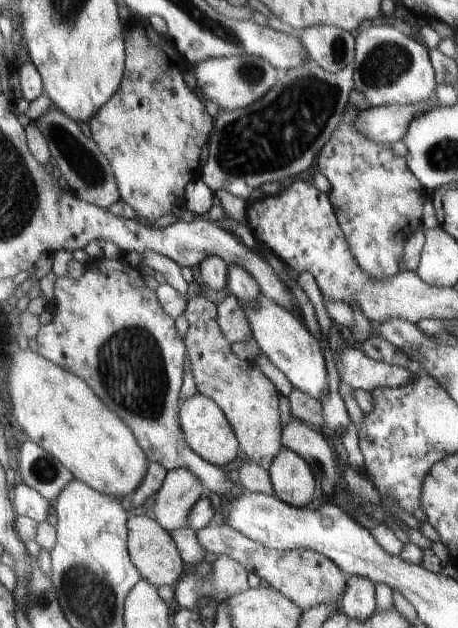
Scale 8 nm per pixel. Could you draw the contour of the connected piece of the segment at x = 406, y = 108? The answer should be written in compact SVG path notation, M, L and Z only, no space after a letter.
M433 95L431 101L423 101L416 105L391 103L367 109L353 119L353 127L355 131L359 131L359 135L367 137L377 145L392 144L405 137L407 127L415 119L415 115L427 113L429 109L437 107L438 103L436 95Z

